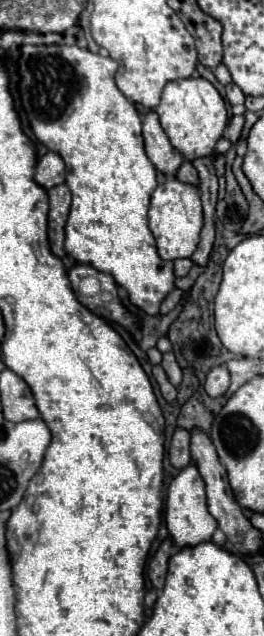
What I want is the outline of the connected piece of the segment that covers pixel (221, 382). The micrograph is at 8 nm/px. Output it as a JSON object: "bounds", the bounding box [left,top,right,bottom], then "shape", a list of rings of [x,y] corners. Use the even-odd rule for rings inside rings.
{"bounds":[205,366,229,396],"shape":[[[215,366],[205,380],[205,392],[209,396],[223,396],[229,388],[229,370],[225,366]]]}

